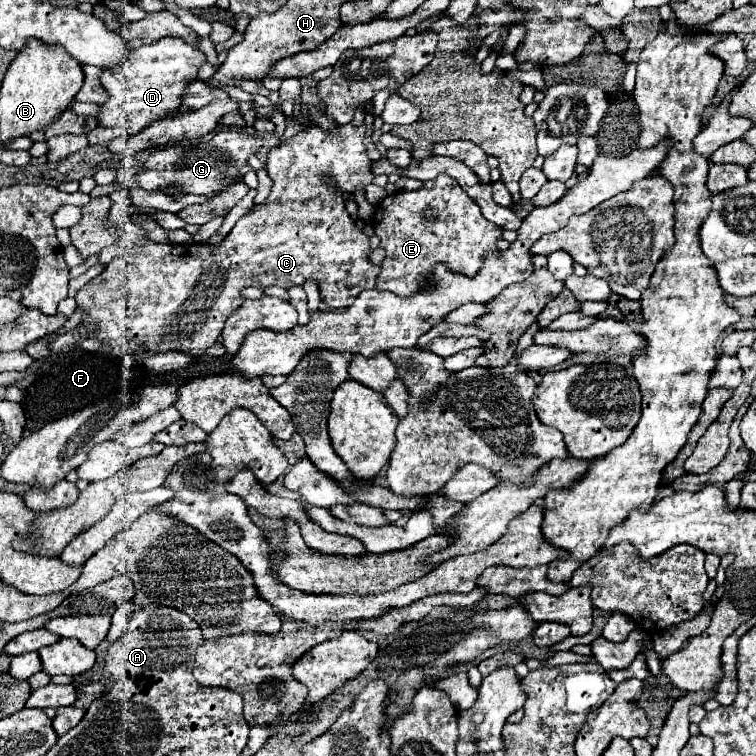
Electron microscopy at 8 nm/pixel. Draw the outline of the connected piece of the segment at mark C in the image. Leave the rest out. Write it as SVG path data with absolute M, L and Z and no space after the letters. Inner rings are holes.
M357 112L357 116L349 124L339 126L337 136L329 136L321 128L311 126L309 130L301 130L299 134L283 140L279 148L269 150L267 174L273 180L269 202L255 206L251 214L243 216L221 244L157 244L149 240L131 254L115 258L103 274L87 282L77 292L77 304L85 312L83 320L77 326L77 332L81 336L105 342L107 348L103 350L103 354L121 358L155 356L171 350L199 358L217 342L225 324L223 318L229 318L229 314L233 314L233 310L237 310L241 302L245 302L241 288L291 288L303 286L307 280L315 280L319 284L321 300L331 310L349 308L359 292L375 288L377 274L381 272L381 266L369 260L373 250L369 236L365 236L361 228L355 226L349 212L345 210L345 198L337 194L339 190L353 192L355 188L365 188L373 182L373 174L369 170L371 160L363 146L363 118L365 114ZM325 174L331 174L333 182L329 182ZM85 324L93 326L91 334L83 330Z

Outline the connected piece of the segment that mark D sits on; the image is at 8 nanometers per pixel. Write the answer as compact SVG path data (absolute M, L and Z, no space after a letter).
M161 38L153 44L141 46L129 52L125 68L105 68L101 84L109 94L109 100L101 104L95 116L101 126L119 126L125 134L137 134L155 120L165 118L169 112L181 110L183 90L197 78L199 66L205 54L197 46L189 46L181 38Z

